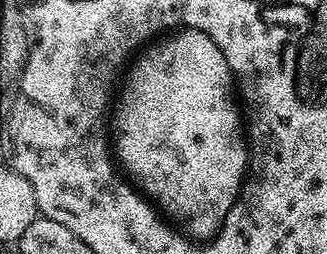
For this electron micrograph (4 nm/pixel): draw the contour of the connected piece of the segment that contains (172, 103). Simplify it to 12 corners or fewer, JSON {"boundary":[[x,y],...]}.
{"boundary":[[188,29],[146,46],[115,155],[190,236],[245,182],[233,72]]}

